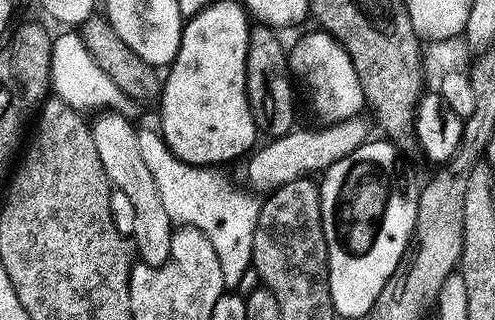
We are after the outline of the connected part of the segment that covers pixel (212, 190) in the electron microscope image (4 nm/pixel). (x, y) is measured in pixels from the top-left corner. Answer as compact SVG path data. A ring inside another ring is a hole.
M141 128L137 142L140 155L156 182L160 201L165 204L165 211L171 222L175 226L195 228L204 233L220 260L220 271L225 284L229 288L238 286L246 273L249 274L253 264L252 242L261 200L249 192L246 194L232 189L222 173L223 170L219 168L190 165L179 160L155 128Z

